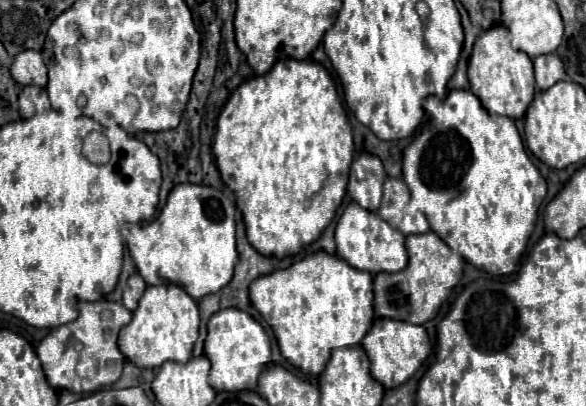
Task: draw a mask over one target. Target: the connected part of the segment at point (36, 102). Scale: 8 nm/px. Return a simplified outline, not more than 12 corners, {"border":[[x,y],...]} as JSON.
{"border":[[28,85],[20,93],[20,115],[28,119],[50,107],[44,89]]}

